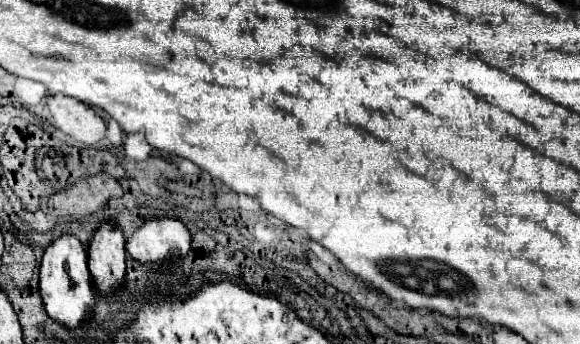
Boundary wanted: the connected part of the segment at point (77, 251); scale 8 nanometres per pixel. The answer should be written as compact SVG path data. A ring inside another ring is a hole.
M64 233L44 249L44 257L40 265L40 295L48 315L68 327L76 327L86 317L86 313L94 309L96 299L90 283L86 249L76 239L76 235Z

